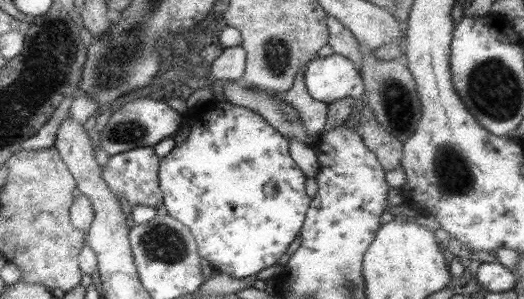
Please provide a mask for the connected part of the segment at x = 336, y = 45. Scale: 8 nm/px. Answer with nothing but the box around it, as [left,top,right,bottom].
[325,16,361,71]

